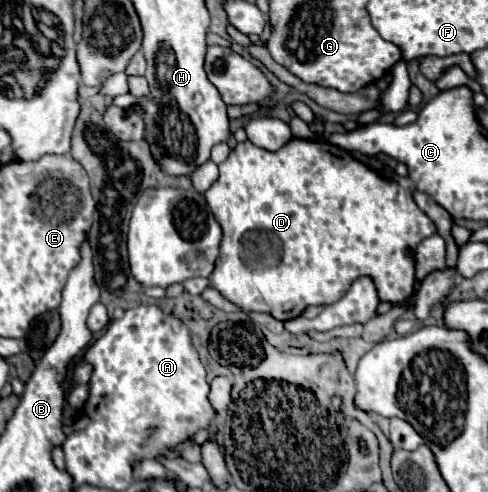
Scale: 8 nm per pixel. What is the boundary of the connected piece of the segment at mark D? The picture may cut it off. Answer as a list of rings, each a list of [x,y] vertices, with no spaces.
[[[292,138],[284,148],[280,148],[278,152],[268,152],[262,150],[258,146],[254,146],[250,140],[240,142],[230,156],[226,158],[226,162],[220,164],[220,176],[218,180],[206,190],[206,200],[210,210],[214,212],[216,220],[220,222],[222,230],[224,230],[224,238],[220,242],[220,256],[216,262],[214,272],[210,274],[210,288],[218,290],[226,300],[234,302],[242,312],[266,312],[272,314],[276,320],[292,320],[296,316],[300,316],[308,306],[318,306],[318,304],[332,304],[336,300],[340,300],[350,284],[360,278],[360,276],[372,276],[376,290],[380,294],[382,302],[392,302],[398,304],[402,300],[406,300],[412,292],[414,292],[414,256],[408,250],[410,246],[420,244],[424,238],[432,236],[436,232],[436,224],[414,204],[412,200],[412,192],[406,186],[400,186],[392,180],[386,180],[382,174],[378,174],[376,170],[372,170],[370,166],[362,164],[360,160],[356,160],[348,150],[342,150],[330,142],[316,142],[316,140],[300,140],[300,138]]]

